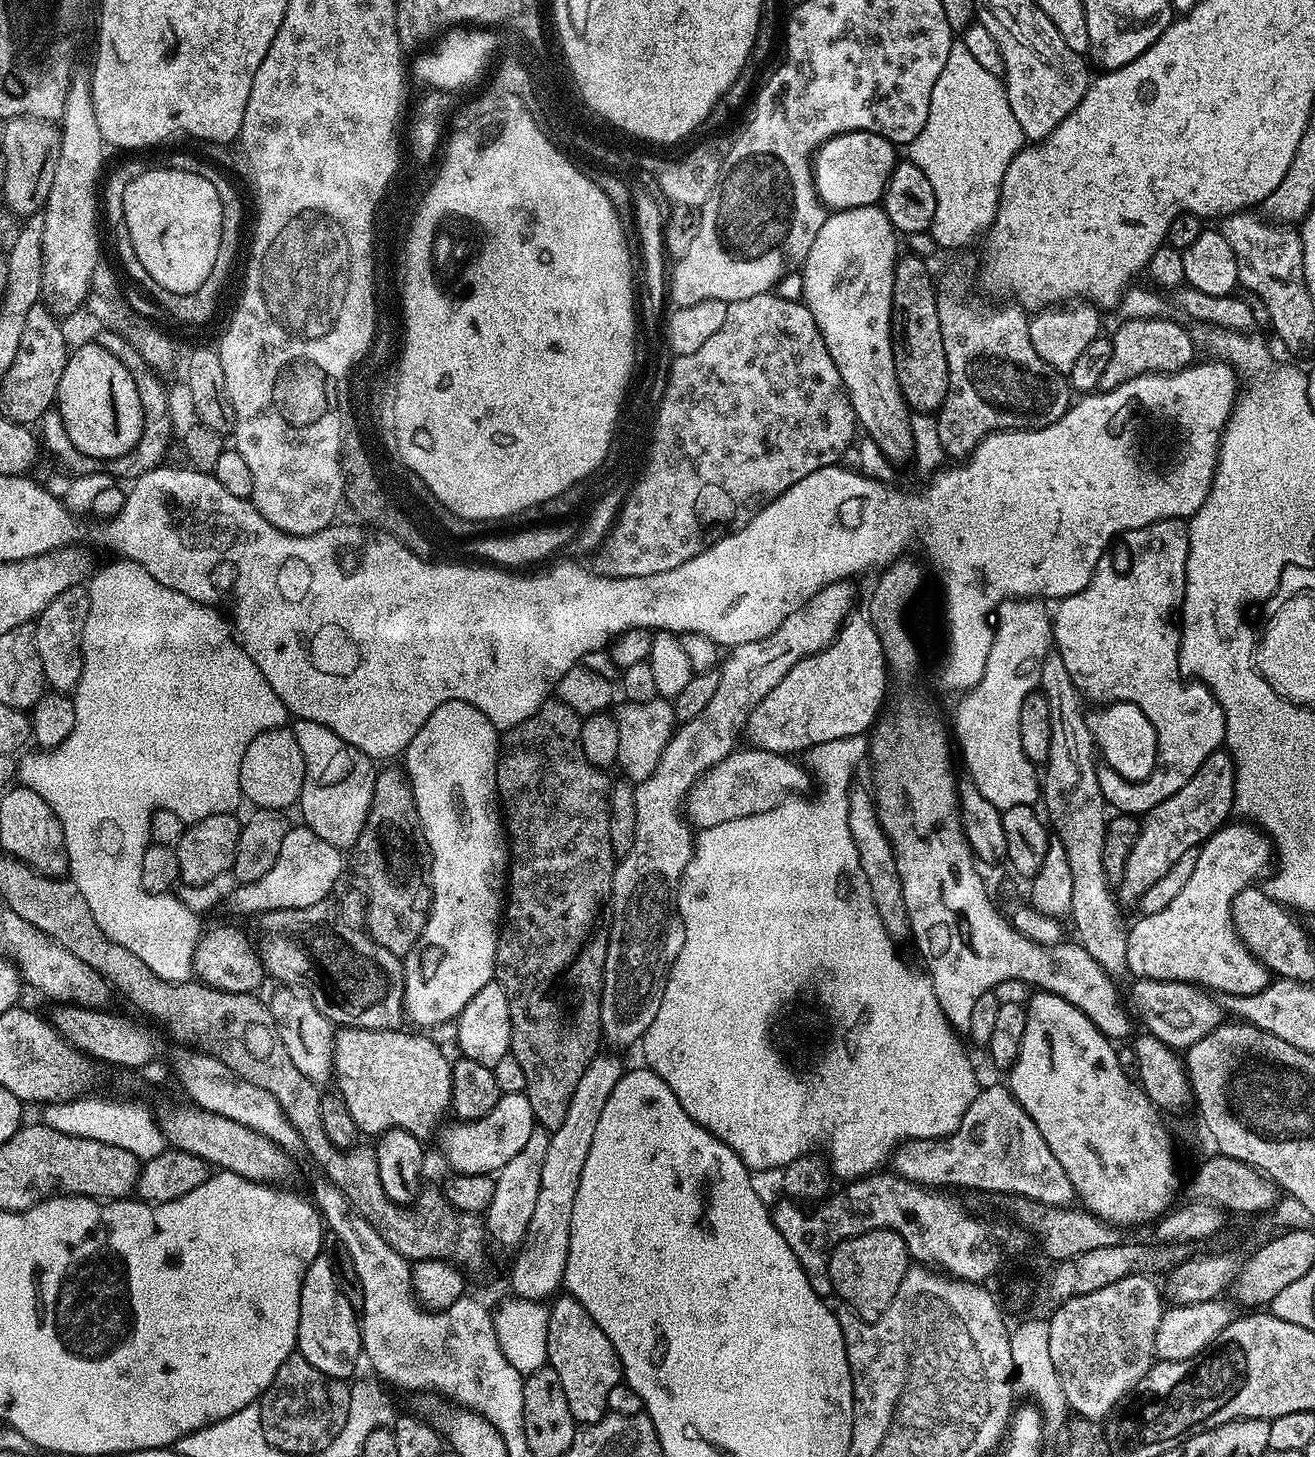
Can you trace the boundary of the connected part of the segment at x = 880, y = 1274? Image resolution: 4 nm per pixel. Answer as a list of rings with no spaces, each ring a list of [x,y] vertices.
[[[895,1232],[893,1236],[871,1236],[858,1234],[851,1236],[849,1240],[844,1240],[832,1252],[830,1266],[828,1267],[828,1277],[832,1280],[832,1291],[838,1297],[841,1296],[843,1303],[856,1313],[861,1321],[871,1322],[877,1320],[894,1302],[894,1294],[898,1294],[898,1286],[902,1286],[902,1278],[908,1273],[910,1267],[910,1257],[906,1242]]]

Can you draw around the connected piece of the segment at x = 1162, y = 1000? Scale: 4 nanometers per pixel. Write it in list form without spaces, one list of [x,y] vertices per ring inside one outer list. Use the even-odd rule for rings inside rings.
[[[1133,979],[1132,1004],[1140,1015],[1140,1020],[1145,1024],[1147,1035],[1158,1038],[1168,1048],[1173,1050],[1187,1050],[1194,1042],[1198,1042],[1214,1031],[1222,1023],[1222,1008],[1219,1003],[1211,1000],[1213,997],[1207,991],[1193,984],[1183,984],[1181,980],[1142,980]]]

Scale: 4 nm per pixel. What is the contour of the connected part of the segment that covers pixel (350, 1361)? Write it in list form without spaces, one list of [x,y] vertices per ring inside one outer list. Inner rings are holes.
[[[331,1255],[316,1256],[314,1262],[308,1264],[302,1278],[296,1347],[310,1366],[322,1370],[322,1374],[332,1376],[335,1380],[347,1381],[348,1376],[357,1375],[356,1363],[362,1360],[360,1321],[357,1309],[338,1286],[336,1266]]]

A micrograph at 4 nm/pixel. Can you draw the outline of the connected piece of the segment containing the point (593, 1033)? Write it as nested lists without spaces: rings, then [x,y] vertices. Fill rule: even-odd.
[[[550,698],[526,722],[503,733],[496,758],[496,790],[506,821],[510,863],[506,903],[496,937],[494,980],[506,990],[510,1002],[510,1054],[518,1058],[518,1066],[526,1074],[523,1093],[530,1102],[533,1121],[549,1133],[562,1126],[578,1078],[601,1051],[600,999],[609,930],[606,913],[612,903],[612,875],[618,863],[610,842],[610,780],[582,754],[581,723],[579,712]]]

